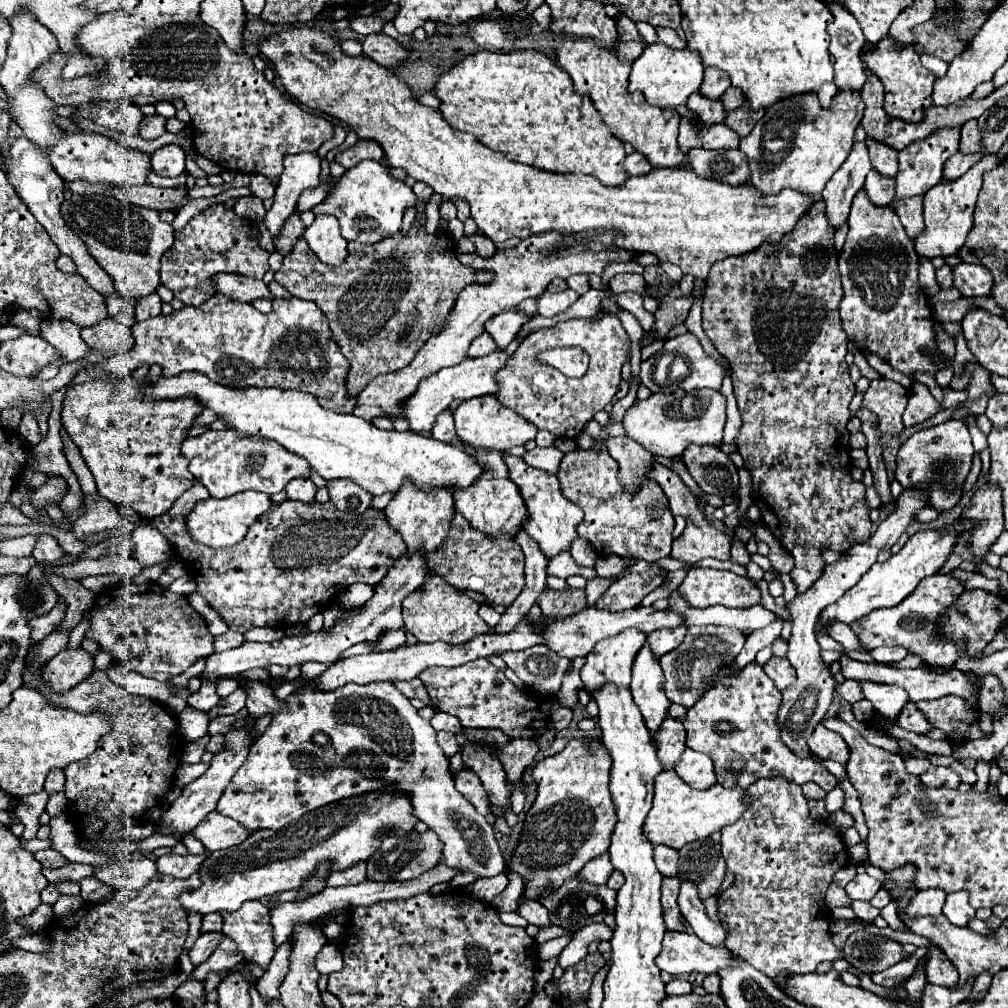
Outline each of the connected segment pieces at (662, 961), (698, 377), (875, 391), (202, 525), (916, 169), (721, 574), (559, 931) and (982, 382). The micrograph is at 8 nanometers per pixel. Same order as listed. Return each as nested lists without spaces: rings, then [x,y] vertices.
[[[666,931],[662,953],[656,957],[660,971],[672,975],[702,973],[710,975],[732,965],[732,955],[724,947],[712,947],[700,941],[694,933]]]
[[[684,333],[674,339],[666,339],[664,349],[642,363],[640,379],[642,379],[642,385],[646,385],[652,393],[670,393],[674,387],[680,387],[684,391],[694,391],[704,387],[718,391],[728,371],[730,369],[726,365],[718,363],[702,349],[700,341],[692,333]]]
[[[878,379],[870,383],[862,407],[878,415],[880,421],[878,429],[884,435],[900,435],[904,429],[902,413],[906,409],[906,403],[908,403],[908,389],[904,389],[894,381]]]
[[[244,491],[226,499],[214,499],[208,497],[204,501],[200,501],[186,517],[186,529],[190,533],[190,537],[196,543],[208,545],[208,547],[230,547],[236,545],[248,531],[248,527],[270,509],[272,501],[270,497],[266,497],[264,493],[258,491]]]
[[[946,127],[946,131],[938,131],[930,135],[930,139],[920,139],[918,143],[910,143],[910,147],[898,153],[898,175],[896,175],[896,197],[898,199],[924,195],[930,187],[940,183],[946,159],[958,153],[958,131],[960,127]]]
[[[690,569],[678,587],[678,593],[690,603],[690,607],[704,609],[710,605],[724,607],[750,607],[760,603],[760,589],[746,577],[738,577],[730,571],[714,569]]]
[[[552,925],[552,927],[540,927],[540,931],[538,931],[538,935],[536,935],[536,941],[538,941],[538,943],[546,943],[546,941],[556,939],[556,937],[562,937],[562,935],[566,935],[566,933],[568,933],[566,929],[556,927],[556,925]]]
[[[966,365],[974,375],[972,375],[972,383],[970,383],[970,387],[966,389],[968,391],[968,399],[970,401],[974,401],[974,399],[978,399],[982,393],[990,393],[992,391],[992,385],[990,385],[990,373],[984,369],[984,367],[978,367],[978,365]]]

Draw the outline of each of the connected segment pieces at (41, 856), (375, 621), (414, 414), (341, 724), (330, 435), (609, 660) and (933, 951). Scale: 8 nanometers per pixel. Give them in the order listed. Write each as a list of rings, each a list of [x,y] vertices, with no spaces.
[[[54,849],[38,851],[38,853],[34,853],[34,857],[36,857],[36,861],[42,863],[42,867],[64,867],[64,865],[68,865],[68,859]]]
[[[404,553],[402,559],[398,559],[398,563],[394,563],[394,567],[390,567],[390,571],[386,573],[386,579],[382,579],[382,583],[378,583],[378,591],[374,591],[374,597],[358,611],[358,615],[348,615],[346,619],[342,617],[340,621],[336,621],[336,625],[328,631],[318,631],[318,633],[304,633],[304,635],[292,635],[292,637],[282,637],[276,639],[272,643],[244,643],[236,649],[228,649],[222,653],[214,653],[206,659],[206,667],[200,675],[200,679],[212,681],[216,683],[222,677],[228,675],[240,675],[248,669],[254,667],[268,667],[268,665],[304,665],[306,661],[318,661],[318,663],[334,663],[340,659],[342,651],[352,647],[354,643],[360,641],[378,641],[378,637],[382,637],[386,631],[396,631],[396,629],[404,629],[404,621],[402,621],[402,601],[406,595],[410,595],[412,591],[416,591],[426,575],[430,573],[430,567],[424,559],[424,555],[410,555]]]
[[[496,349],[494,353],[490,353],[486,357],[476,357],[476,359],[468,357],[460,365],[442,369],[442,371],[430,375],[428,379],[424,379],[418,385],[418,391],[410,399],[406,399],[406,403],[402,405],[404,415],[410,421],[412,429],[414,431],[430,431],[432,425],[434,425],[436,415],[442,413],[444,409],[448,409],[448,405],[454,399],[462,399],[464,401],[464,399],[472,399],[472,397],[482,397],[482,395],[488,395],[488,393],[496,393],[498,391],[496,371],[502,369],[502,367],[506,367],[506,361],[508,361],[508,353],[504,353],[502,349]]]
[[[300,681],[296,691],[292,691],[284,705],[282,705],[282,711],[276,711],[272,715],[272,721],[270,725],[266,727],[266,731],[252,743],[250,747],[250,753],[248,753],[248,759],[244,761],[244,765],[234,773],[232,781],[228,783],[228,787],[224,789],[222,797],[220,797],[220,807],[216,809],[218,813],[222,815],[228,815],[232,817],[234,821],[242,823],[246,829],[250,831],[258,831],[258,829],[282,829],[284,825],[288,825],[290,821],[302,817],[304,813],[310,813],[322,805],[330,805],[330,803],[336,803],[336,801],[342,801],[342,799],[348,799],[348,797],[356,797],[356,795],[364,795],[364,793],[402,793],[410,799],[412,807],[414,807],[414,817],[420,819],[422,823],[426,823],[444,843],[444,863],[448,867],[458,867],[458,869],[466,869],[466,871],[474,871],[478,877],[494,877],[498,873],[504,871],[504,857],[500,855],[500,849],[498,849],[498,841],[494,837],[494,829],[492,825],[486,823],[484,815],[480,815],[454,787],[454,777],[450,775],[448,771],[448,757],[444,755],[444,751],[440,749],[440,745],[436,743],[436,731],[434,727],[430,725],[430,721],[422,719],[418,715],[418,711],[412,707],[412,703],[390,683],[390,681],[378,681],[378,683],[366,683],[366,685],[358,685],[358,683],[346,683],[346,687],[338,687],[334,691],[314,691],[314,687],[310,687],[310,681]]]
[[[184,373],[178,377],[160,377],[154,385],[142,387],[146,399],[162,401],[176,399],[182,395],[196,397],[206,409],[216,411],[222,421],[230,423],[236,431],[246,435],[262,435],[278,441],[284,449],[306,457],[310,467],[320,473],[326,481],[330,479],[352,479],[370,495],[396,493],[402,487],[402,479],[412,479],[416,487],[428,491],[432,487],[470,487],[482,467],[474,457],[458,449],[456,445],[440,443],[430,437],[416,435],[414,431],[382,431],[372,423],[334,411],[326,411],[318,405],[314,395],[302,391],[280,391],[280,389],[232,389],[212,383],[206,375]]]
[[[626,629],[610,639],[604,639],[602,643],[596,643],[580,671],[586,689],[596,691],[604,681],[628,685],[634,655],[638,655],[642,643],[646,643],[646,637],[648,635],[638,629]]]
[[[928,947],[928,961],[926,961],[926,979],[932,985],[954,989],[958,983],[958,971],[946,959],[946,955],[938,947]]]

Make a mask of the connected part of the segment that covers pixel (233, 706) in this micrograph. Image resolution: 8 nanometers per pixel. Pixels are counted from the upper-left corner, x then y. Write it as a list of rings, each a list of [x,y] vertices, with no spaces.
[[[238,687],[232,695],[228,695],[226,699],[222,699],[222,703],[218,703],[216,707],[212,707],[208,711],[208,717],[212,721],[212,719],[216,719],[220,715],[236,715],[244,705],[246,705],[246,691],[242,687]]]

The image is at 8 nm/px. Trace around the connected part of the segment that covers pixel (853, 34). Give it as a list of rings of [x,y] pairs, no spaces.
[[[826,3],[834,15],[834,21],[828,27],[830,35],[830,53],[834,57],[834,75],[838,89],[854,89],[862,91],[866,83],[864,67],[860,61],[860,49],[866,43],[858,21],[846,11],[846,7],[838,7],[838,3]]]

